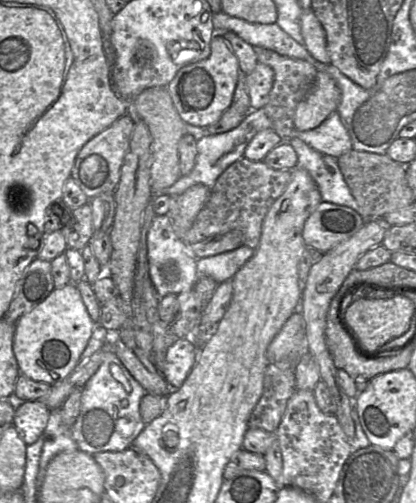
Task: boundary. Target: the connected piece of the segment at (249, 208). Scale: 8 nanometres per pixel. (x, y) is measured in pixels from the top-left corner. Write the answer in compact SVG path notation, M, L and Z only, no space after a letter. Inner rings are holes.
M242 157L231 164L210 189L209 197L191 228L184 235L187 245L231 230L243 233L243 244L256 249L264 218L274 201L284 192L291 179L291 170L275 170L264 161L252 161Z

